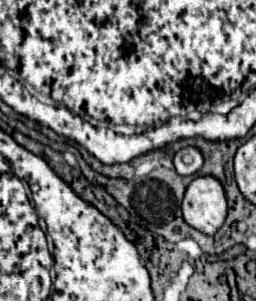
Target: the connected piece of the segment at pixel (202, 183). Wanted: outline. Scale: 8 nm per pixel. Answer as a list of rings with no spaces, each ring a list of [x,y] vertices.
[[[214,176],[194,178],[182,200],[182,214],[192,228],[204,234],[216,232],[226,218],[224,186]]]

